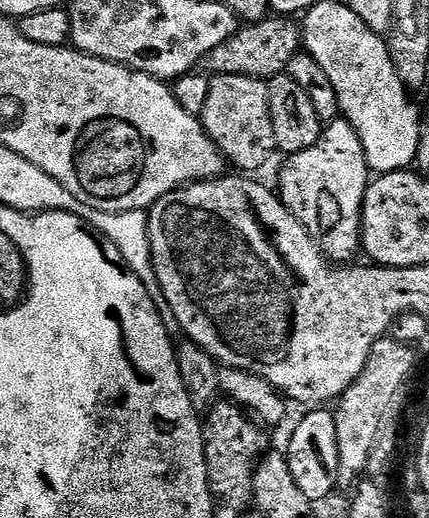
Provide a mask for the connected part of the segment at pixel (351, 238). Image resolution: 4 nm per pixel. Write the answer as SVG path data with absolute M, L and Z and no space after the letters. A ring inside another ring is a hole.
M338 120L330 122L321 131L321 138L311 148L307 148L298 154L288 155L281 166L281 190L279 197L281 202L307 228L309 235L317 242L317 246L325 257L334 264L349 264L362 249L361 245L361 209L363 208L363 196L365 189L371 181L371 171L363 144L355 132L355 128L349 122Z

